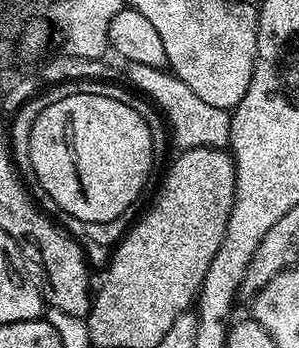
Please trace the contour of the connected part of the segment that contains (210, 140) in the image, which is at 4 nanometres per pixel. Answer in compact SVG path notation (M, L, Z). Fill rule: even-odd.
M129 63L125 67L126 78L142 94L147 94L160 109L166 113L170 121L170 130L174 133L174 142L182 150L192 148L226 148L230 144L231 111L216 108L212 104L200 100L184 80L180 80L169 69L157 70L148 68L148 64Z

